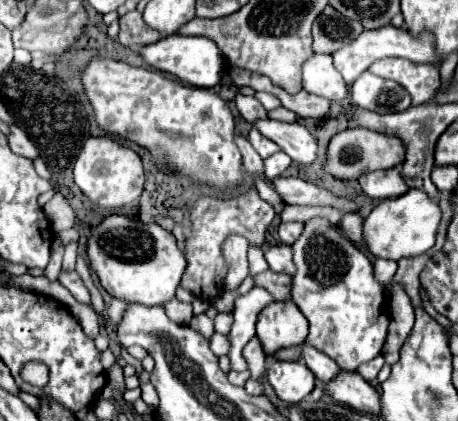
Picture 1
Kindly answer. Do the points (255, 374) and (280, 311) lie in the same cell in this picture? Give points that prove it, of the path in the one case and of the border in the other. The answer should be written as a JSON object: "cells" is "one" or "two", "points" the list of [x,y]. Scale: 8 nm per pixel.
{"cells":"two","points":[[255,335],[258,337],[258,340],[260,340],[260,342],[262,343],[262,348],[269,357]]}

